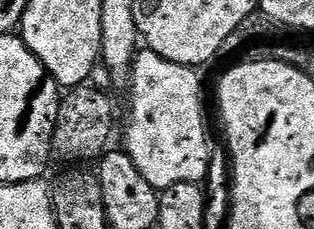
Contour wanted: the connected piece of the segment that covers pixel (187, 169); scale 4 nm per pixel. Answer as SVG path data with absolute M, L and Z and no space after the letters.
M146 49L140 50L133 61L129 84L131 96L127 99L127 124L123 127L123 143L121 143L121 147L122 150L127 152L127 155L133 161L133 165L137 165L137 173L141 173L141 177L145 177L145 181L149 181L149 185L158 192L169 189L169 185L181 185L182 183L202 184L204 182L203 178L207 175L207 170L211 167L211 147L207 144L207 127L203 124L203 87L199 84L199 74L200 72L194 67L177 65L173 61L169 61L165 57Z

